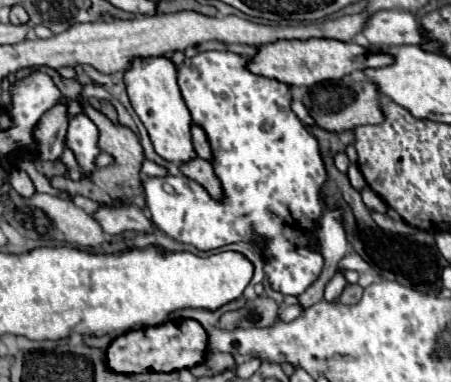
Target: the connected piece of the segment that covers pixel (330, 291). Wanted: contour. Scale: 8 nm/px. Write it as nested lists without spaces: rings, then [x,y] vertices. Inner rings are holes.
[[[337,273],[325,287],[325,301],[337,301],[337,297],[343,291],[343,287],[345,287],[345,279],[343,279],[341,273]]]

